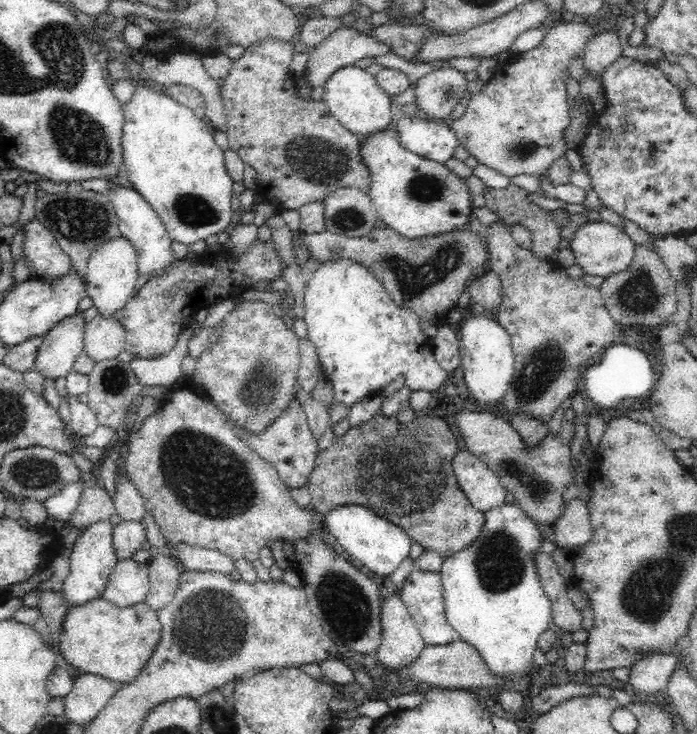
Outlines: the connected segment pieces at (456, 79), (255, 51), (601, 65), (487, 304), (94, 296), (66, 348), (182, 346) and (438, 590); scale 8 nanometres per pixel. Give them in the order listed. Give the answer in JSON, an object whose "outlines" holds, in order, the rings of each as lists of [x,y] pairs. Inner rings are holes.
{"outlines":[[[[442,67],[425,74],[415,84],[415,104],[417,108],[426,113],[430,119],[450,121],[450,112],[462,100],[467,92],[468,80],[462,71],[450,67]]],[[[266,38],[265,40],[254,42],[252,46],[249,46],[244,50],[244,54],[240,58],[232,62],[232,68],[230,74],[221,82],[220,89],[226,113],[226,120],[228,121],[228,130],[226,130],[227,140],[229,142],[229,148],[232,152],[236,152],[243,160],[244,163],[256,170],[258,175],[258,185],[264,198],[271,203],[274,203],[279,209],[286,210],[299,210],[301,206],[310,202],[323,201],[328,194],[332,194],[334,190],[340,188],[357,188],[369,194],[371,187],[371,177],[368,167],[363,163],[360,154],[360,143],[361,138],[353,135],[348,129],[340,124],[332,115],[326,103],[321,101],[306,101],[300,94],[297,93],[296,81],[297,79],[291,74],[290,62],[294,58],[294,47],[293,42],[280,41],[274,38]]],[[[605,31],[595,35],[584,48],[583,68],[589,74],[601,77],[604,70],[622,56],[620,46],[616,33]]],[[[491,268],[472,280],[467,290],[470,293],[472,302],[480,304],[488,313],[493,308],[498,308],[500,302],[502,302],[501,280]]],[[[123,236],[112,238],[96,248],[87,262],[87,274],[84,278],[87,296],[92,299],[98,315],[112,318],[131,299],[138,280],[137,252],[131,242]]],[[[78,311],[47,331],[33,366],[43,379],[56,381],[73,370],[74,361],[84,352],[85,326],[81,311]]],[[[187,326],[179,334],[179,340],[168,354],[155,358],[133,358],[129,363],[139,379],[139,384],[143,388],[144,386],[170,388],[179,381],[183,376],[180,363],[189,352],[188,342],[192,335],[192,328]]],[[[416,568],[406,577],[400,589],[401,599],[404,601],[410,616],[419,628],[426,645],[443,646],[460,639],[459,634],[448,624],[445,615],[443,586],[440,573],[422,572]]]]}

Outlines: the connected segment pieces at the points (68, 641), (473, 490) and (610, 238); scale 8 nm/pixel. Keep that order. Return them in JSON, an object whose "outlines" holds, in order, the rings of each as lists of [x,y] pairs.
{"outlines":[[[[98,597],[86,604],[69,607],[62,623],[61,633],[54,640],[54,646],[57,653],[61,653],[64,660],[73,666],[75,672],[96,674],[119,686],[132,682],[142,672],[158,646],[161,632],[162,625],[158,620],[157,611],[152,610],[145,602],[119,607],[107,599]]],[[[459,451],[452,459],[452,468],[460,490],[474,509],[485,514],[508,502],[510,496],[502,486],[501,475],[489,469],[482,458]]],[[[588,221],[583,225],[579,225],[569,243],[576,264],[582,268],[583,274],[602,276],[602,278],[626,270],[632,262],[636,245],[625,231],[622,231],[617,226],[612,226],[611,223],[603,221]]]]}

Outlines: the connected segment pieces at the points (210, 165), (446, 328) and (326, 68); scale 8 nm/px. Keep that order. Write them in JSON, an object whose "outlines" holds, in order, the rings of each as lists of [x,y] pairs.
{"outlines":[[[[144,79],[135,80],[136,88],[132,94],[132,98],[128,102],[123,104],[123,131],[122,131],[122,150],[123,150],[123,162],[126,165],[126,174],[130,182],[132,182],[132,188],[150,203],[150,206],[157,212],[160,220],[163,222],[165,229],[168,231],[170,238],[180,242],[180,244],[186,244],[186,246],[192,246],[194,242],[198,240],[212,241],[215,239],[219,232],[224,232],[226,226],[230,224],[230,218],[232,218],[232,209],[230,209],[230,198],[232,196],[232,185],[234,181],[228,176],[227,169],[224,163],[224,151],[216,145],[214,142],[213,132],[208,128],[206,120],[198,118],[193,110],[181,105],[176,99],[168,96],[168,94],[160,92],[150,87],[148,81]]],[[[442,324],[437,328],[436,336],[432,337],[430,351],[435,356],[439,366],[446,372],[456,372],[461,363],[460,340],[450,324]]],[[[355,25],[354,28],[338,29],[332,36],[326,38],[317,47],[313,47],[309,53],[309,60],[307,66],[303,71],[302,78],[310,84],[311,88],[318,88],[334,74],[335,70],[356,64],[357,60],[362,58],[370,58],[380,56],[390,52],[390,47],[380,41],[376,41],[372,35],[368,34],[367,30],[360,26]]]]}

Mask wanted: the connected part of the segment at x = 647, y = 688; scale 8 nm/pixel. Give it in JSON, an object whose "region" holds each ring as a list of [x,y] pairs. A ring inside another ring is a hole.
{"region":[[[674,649],[672,653],[651,653],[641,657],[630,669],[627,684],[632,692],[655,694],[665,690],[667,682],[675,671],[679,654]]]}

